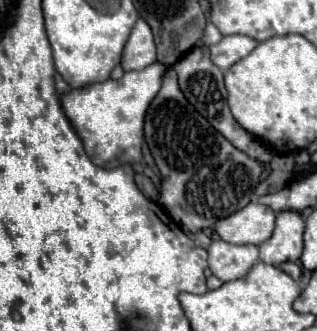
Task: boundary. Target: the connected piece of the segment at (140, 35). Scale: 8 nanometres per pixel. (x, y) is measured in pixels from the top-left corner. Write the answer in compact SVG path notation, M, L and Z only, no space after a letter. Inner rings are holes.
M138 18L132 34L126 42L126 48L122 52L122 68L124 70L142 70L156 62L156 44L152 30L144 18Z

